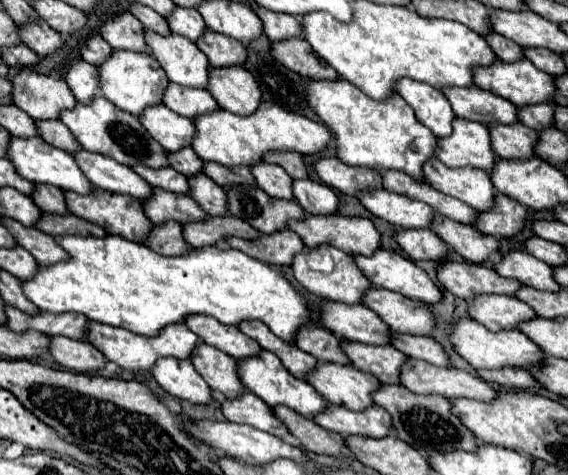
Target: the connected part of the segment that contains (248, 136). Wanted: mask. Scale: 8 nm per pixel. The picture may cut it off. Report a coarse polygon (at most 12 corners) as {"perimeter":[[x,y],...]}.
{"perimeter":[[263,102],[197,116],[193,150],[227,168],[323,152],[321,122]]}

